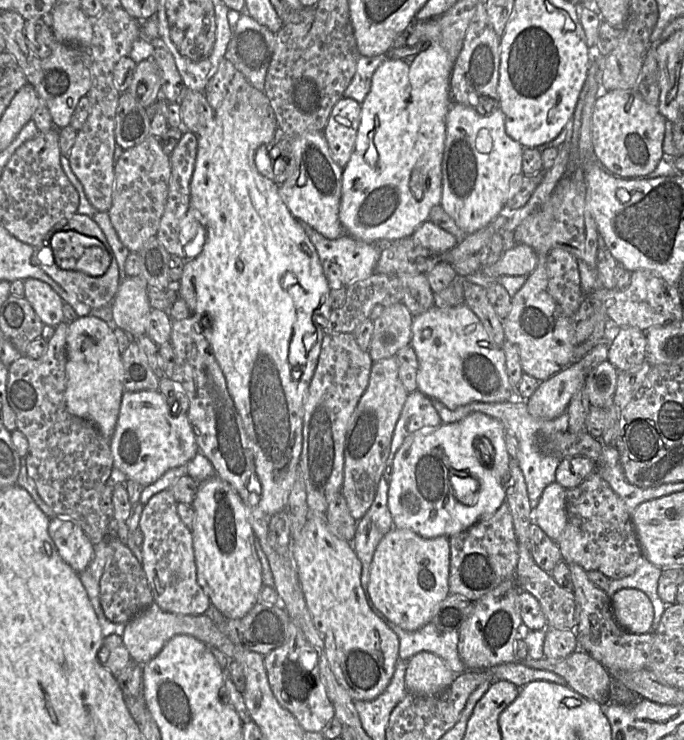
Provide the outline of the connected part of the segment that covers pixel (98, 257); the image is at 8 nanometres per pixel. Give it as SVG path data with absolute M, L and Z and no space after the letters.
M74 230L60 231L52 237L55 262L61 269L83 272L92 277L105 274L110 257L95 237Z

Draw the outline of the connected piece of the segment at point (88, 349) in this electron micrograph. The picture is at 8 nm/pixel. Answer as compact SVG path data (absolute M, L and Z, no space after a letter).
M95 316L78 317L68 324L66 339L67 411L93 423L107 440L114 434L125 391L124 369L113 328Z

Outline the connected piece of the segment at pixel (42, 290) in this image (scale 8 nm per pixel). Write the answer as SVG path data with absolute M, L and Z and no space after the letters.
M28 278L24 280L25 298L42 323L56 327L64 321L63 300L47 283Z

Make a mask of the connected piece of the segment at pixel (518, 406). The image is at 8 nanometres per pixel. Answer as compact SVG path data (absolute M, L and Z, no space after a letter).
M431 399L432 404L438 412L443 424L458 422L473 412L481 412L498 419L504 425L505 430L513 435L517 440L517 463L523 473L530 507L535 510L543 490L551 483L556 482L555 472L561 460L554 456L544 454L538 445L538 435L551 432L565 432L568 429L569 416L565 411L560 416L551 419L536 419L532 417L528 410L526 401L517 402L471 402L456 409L448 409L437 399Z

